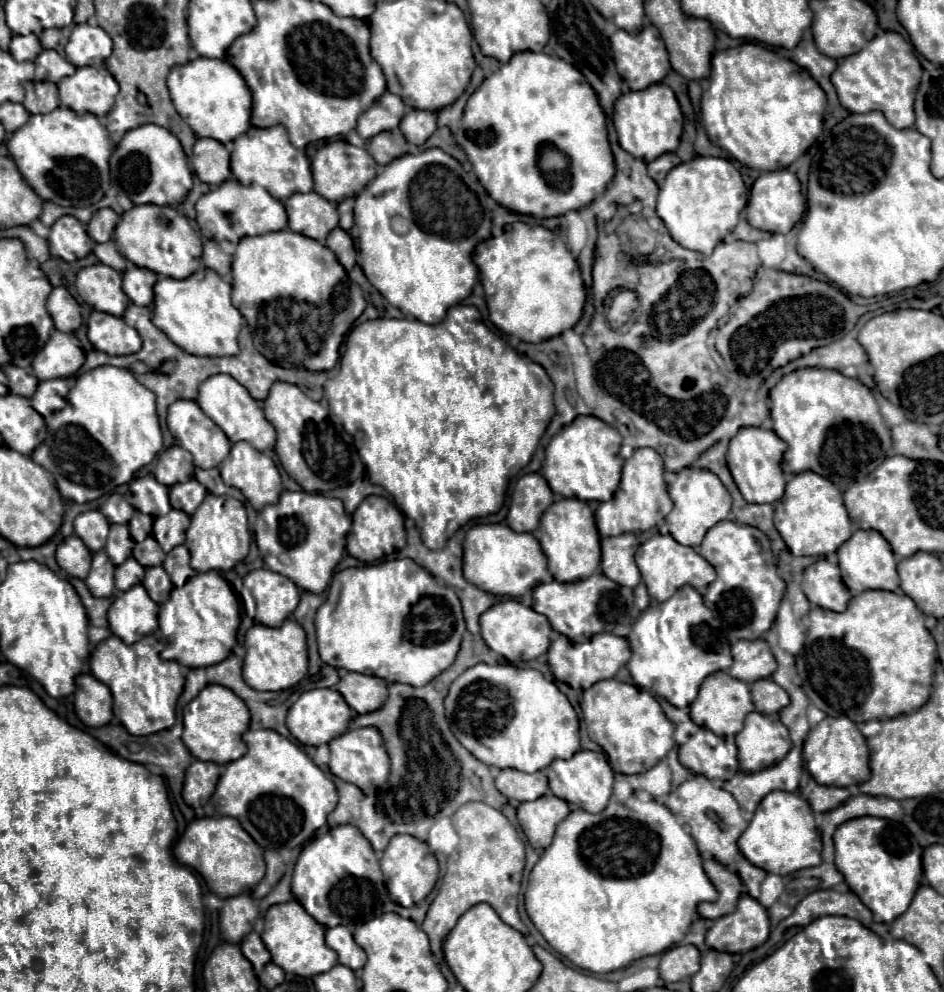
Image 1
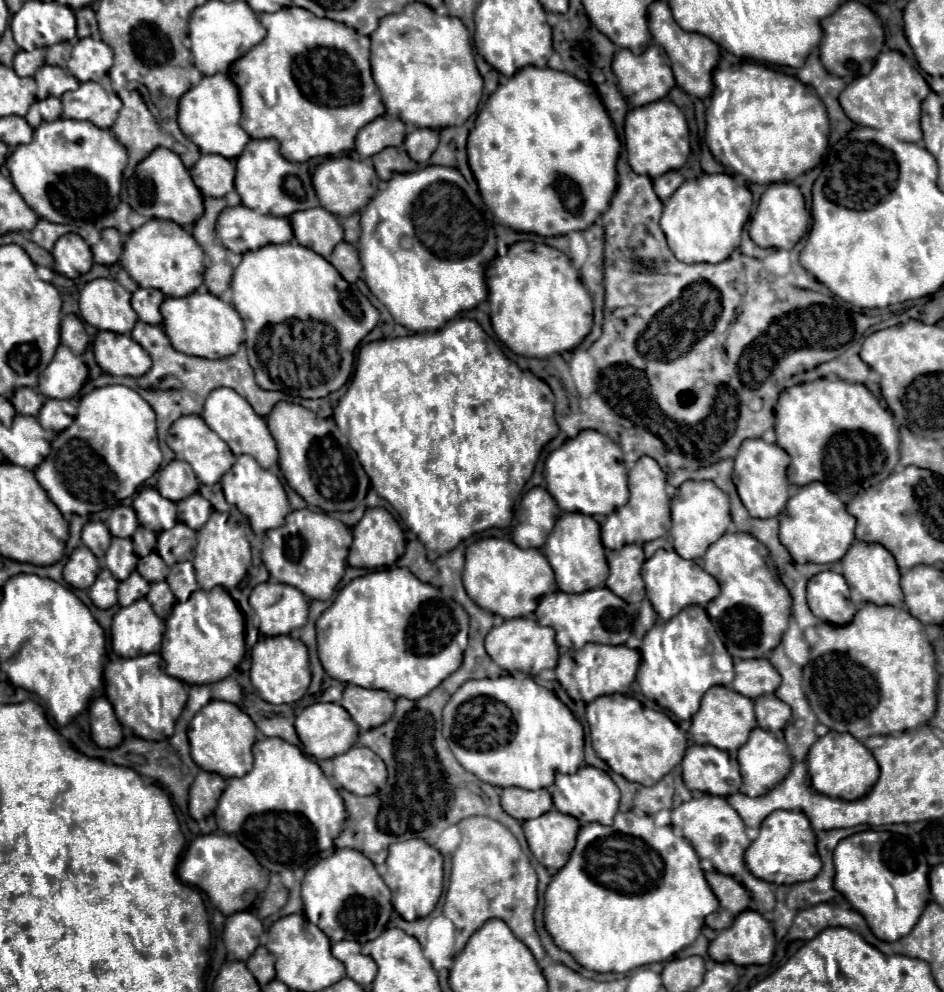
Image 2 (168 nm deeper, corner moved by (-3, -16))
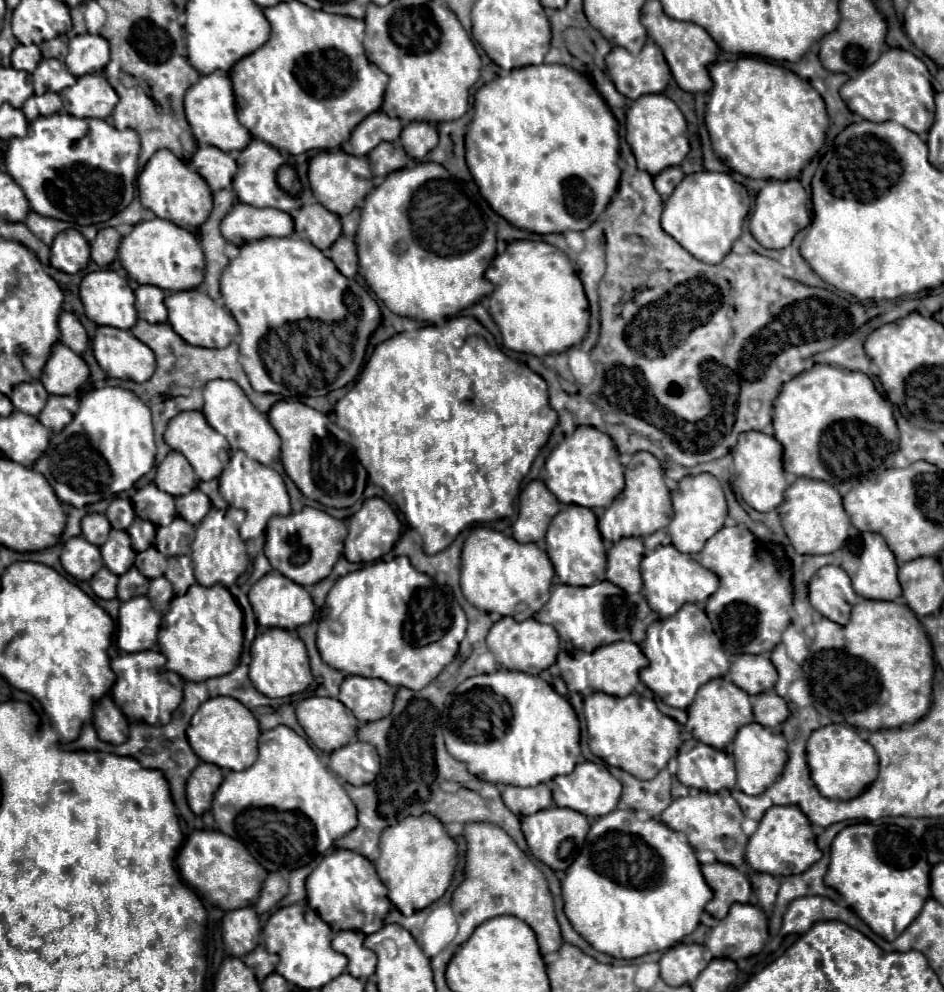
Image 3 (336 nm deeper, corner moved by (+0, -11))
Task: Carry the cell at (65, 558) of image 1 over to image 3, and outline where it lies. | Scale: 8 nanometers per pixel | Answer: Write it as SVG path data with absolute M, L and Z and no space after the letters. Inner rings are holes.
M73 537L63 545L61 565L75 579L89 581L103 567L103 559L97 545L83 537Z

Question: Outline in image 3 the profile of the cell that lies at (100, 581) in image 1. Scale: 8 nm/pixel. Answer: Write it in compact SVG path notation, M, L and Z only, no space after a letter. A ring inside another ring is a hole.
M101 567L97 575L91 579L91 589L101 599L115 599L117 597L117 575L113 575L107 567Z

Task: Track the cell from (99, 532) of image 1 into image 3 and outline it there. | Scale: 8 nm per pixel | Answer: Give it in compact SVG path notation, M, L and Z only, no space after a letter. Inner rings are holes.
M89 513L81 519L81 535L93 543L93 545L101 545L105 543L109 531L111 531L111 525L107 521L107 517L103 513Z

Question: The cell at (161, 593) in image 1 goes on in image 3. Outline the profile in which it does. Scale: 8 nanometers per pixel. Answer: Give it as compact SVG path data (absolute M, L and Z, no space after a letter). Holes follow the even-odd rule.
M165 577L153 579L151 585L149 585L147 597L151 599L153 609L155 609L157 613L165 615L165 613L169 611L169 603L171 603L171 599L173 599L173 587L171 587L171 583L169 583Z

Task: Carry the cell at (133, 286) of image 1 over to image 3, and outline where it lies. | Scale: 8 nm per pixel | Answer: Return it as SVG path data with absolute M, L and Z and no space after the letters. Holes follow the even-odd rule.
M141 285L135 291L137 297L137 313L141 319L149 323L165 323L167 307L165 307L165 291L155 285Z

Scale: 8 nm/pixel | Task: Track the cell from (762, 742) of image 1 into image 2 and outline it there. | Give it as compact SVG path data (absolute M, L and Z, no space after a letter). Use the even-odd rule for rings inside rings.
M754 728L750 732L748 744L744 744L738 750L738 764L740 764L740 774L742 774L742 792L746 796L762 796L764 792L770 792L784 776L790 772L792 766L792 756L788 750L788 744L780 734L774 734L770 730Z

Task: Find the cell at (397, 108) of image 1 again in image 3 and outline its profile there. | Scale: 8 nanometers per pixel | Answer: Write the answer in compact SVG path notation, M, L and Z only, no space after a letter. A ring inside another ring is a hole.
M375 111L373 115L367 115L351 135L353 155L365 157L373 147L377 147L381 141L397 141L401 133L401 121L385 115L383 111Z

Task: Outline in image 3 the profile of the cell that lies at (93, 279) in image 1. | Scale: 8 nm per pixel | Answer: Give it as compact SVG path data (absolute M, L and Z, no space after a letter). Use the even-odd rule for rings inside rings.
M95 271L87 273L79 285L79 295L85 307L85 315L97 325L109 325L117 329L131 329L137 323L135 293L127 279L119 277L115 271Z

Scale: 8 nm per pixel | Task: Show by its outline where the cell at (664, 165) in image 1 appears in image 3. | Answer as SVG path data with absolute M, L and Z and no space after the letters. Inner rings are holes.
M669 167L669 169L661 171L661 175L655 175L655 187L657 187L659 195L669 197L673 193L673 189L677 187L677 183L681 183L683 177L685 175L679 167Z

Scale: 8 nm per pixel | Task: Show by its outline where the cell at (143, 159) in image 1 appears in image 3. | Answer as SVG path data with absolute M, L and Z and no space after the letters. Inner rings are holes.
M167 149L157 151L157 155L149 159L149 163L137 179L137 187L143 207L151 209L161 219L177 223L179 227L199 227L207 221L207 217L213 211L213 195L205 179L201 179L197 171L193 171L187 163L177 159Z

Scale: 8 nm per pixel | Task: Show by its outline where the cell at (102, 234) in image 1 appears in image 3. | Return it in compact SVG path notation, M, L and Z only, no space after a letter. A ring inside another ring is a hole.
M101 229L95 237L95 241L91 241L91 259L105 267L109 265L115 257L117 257L117 249L121 243L121 235L117 233L117 229Z

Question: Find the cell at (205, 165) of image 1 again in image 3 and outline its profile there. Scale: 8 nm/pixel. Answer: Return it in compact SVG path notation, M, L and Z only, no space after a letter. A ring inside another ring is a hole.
M203 145L197 149L191 161L191 167L209 183L211 191L231 189L231 181L237 171L235 159L229 157L229 153L209 145Z

